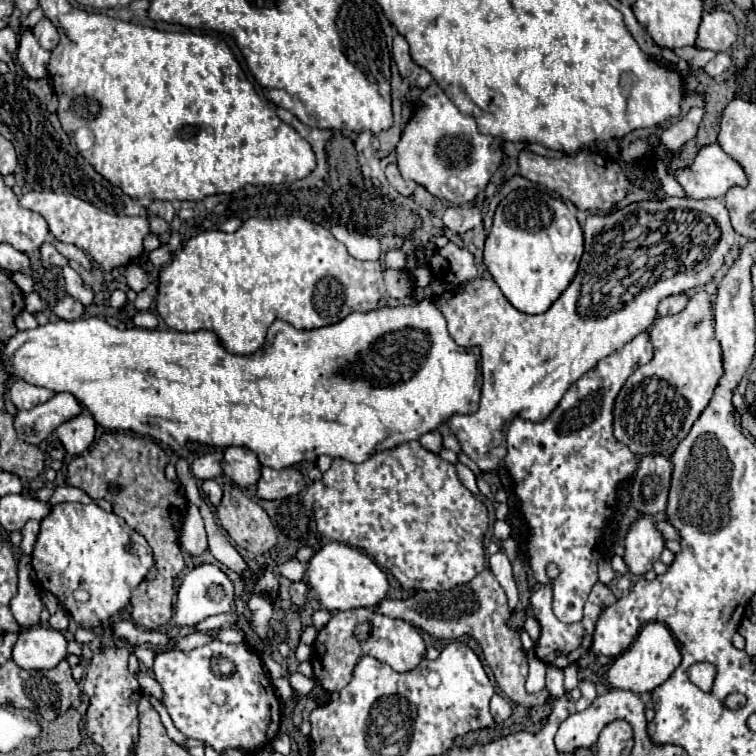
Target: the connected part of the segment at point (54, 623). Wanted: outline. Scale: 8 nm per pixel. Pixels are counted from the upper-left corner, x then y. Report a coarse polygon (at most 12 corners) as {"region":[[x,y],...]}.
{"region":[[64,608],[50,616],[50,626],[58,632],[66,630],[70,616]]}

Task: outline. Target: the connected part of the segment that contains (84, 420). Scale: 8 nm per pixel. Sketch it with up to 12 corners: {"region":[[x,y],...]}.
{"region":[[82,412],[56,428],[68,454],[94,442],[96,422]]}

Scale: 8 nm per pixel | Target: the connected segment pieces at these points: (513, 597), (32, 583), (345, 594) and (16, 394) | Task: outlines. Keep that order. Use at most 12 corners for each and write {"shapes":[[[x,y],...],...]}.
{"shapes":[[[500,550],[488,558],[496,580],[506,590],[510,608],[518,606],[519,592],[512,564]],[[30,556],[18,562],[10,610],[22,628],[40,622],[42,600]],[[330,542],[308,562],[328,610],[376,608],[390,590],[370,556]],[[16,380],[10,400],[18,410],[48,402],[52,390]]]}

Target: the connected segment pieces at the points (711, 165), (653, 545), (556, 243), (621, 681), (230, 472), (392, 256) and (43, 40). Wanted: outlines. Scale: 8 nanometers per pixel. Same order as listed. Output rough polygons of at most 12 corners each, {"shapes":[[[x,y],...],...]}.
{"shapes":[[[720,144],[704,146],[674,178],[694,200],[746,186],[744,168]],[[640,516],[624,538],[634,576],[652,570],[664,550],[654,518]],[[518,188],[484,264],[516,310],[544,314],[576,276],[566,204]],[[646,624],[608,670],[612,688],[652,692],[682,656],[664,624]],[[226,448],[224,474],[240,488],[260,480],[260,462],[248,448]],[[402,250],[386,254],[388,268],[406,268],[406,254]],[[48,18],[34,26],[40,46],[54,50],[60,42],[58,28]]]}

